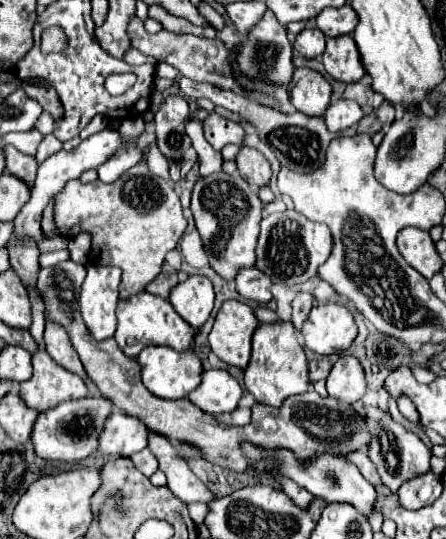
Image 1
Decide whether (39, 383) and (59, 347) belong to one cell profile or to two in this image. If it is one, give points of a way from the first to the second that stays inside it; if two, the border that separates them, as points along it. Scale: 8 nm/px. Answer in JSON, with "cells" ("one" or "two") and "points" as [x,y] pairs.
{"cells":"two","points":[[43,343],[46,352],[53,361],[56,361],[67,371],[78,375],[86,383],[86,386],[90,388]]}

